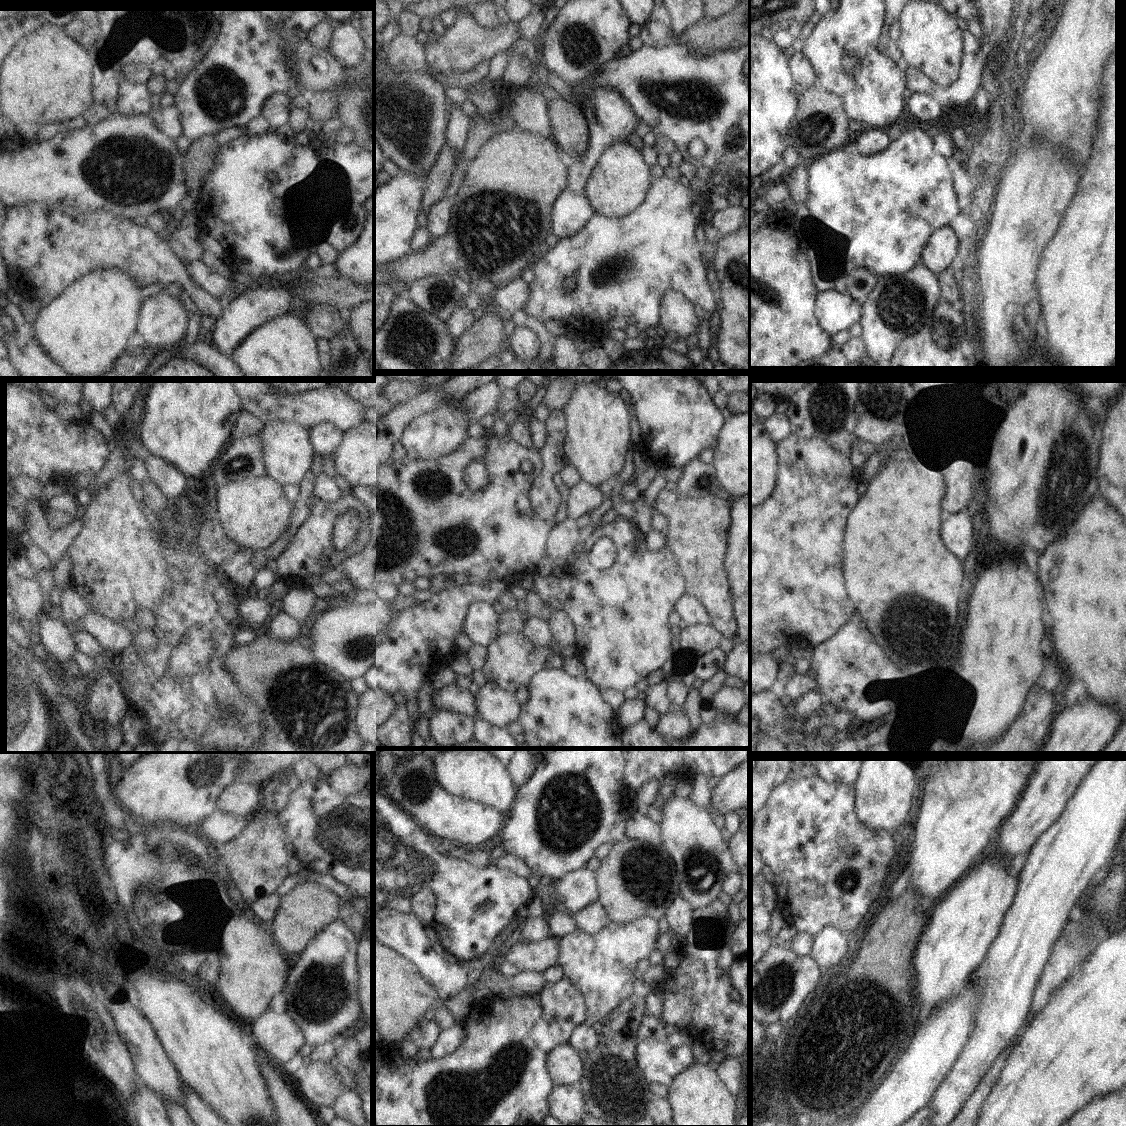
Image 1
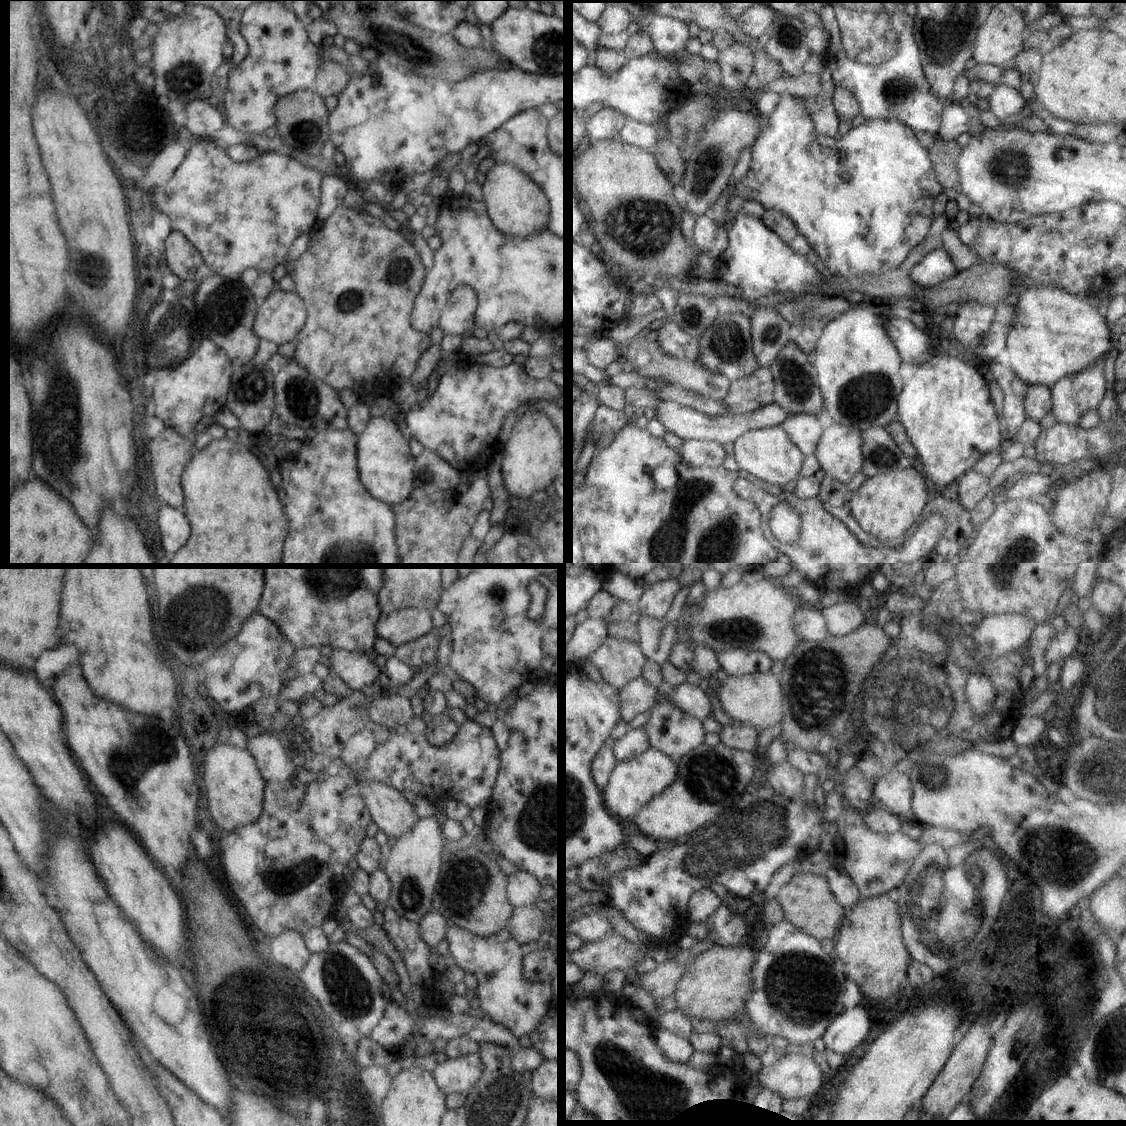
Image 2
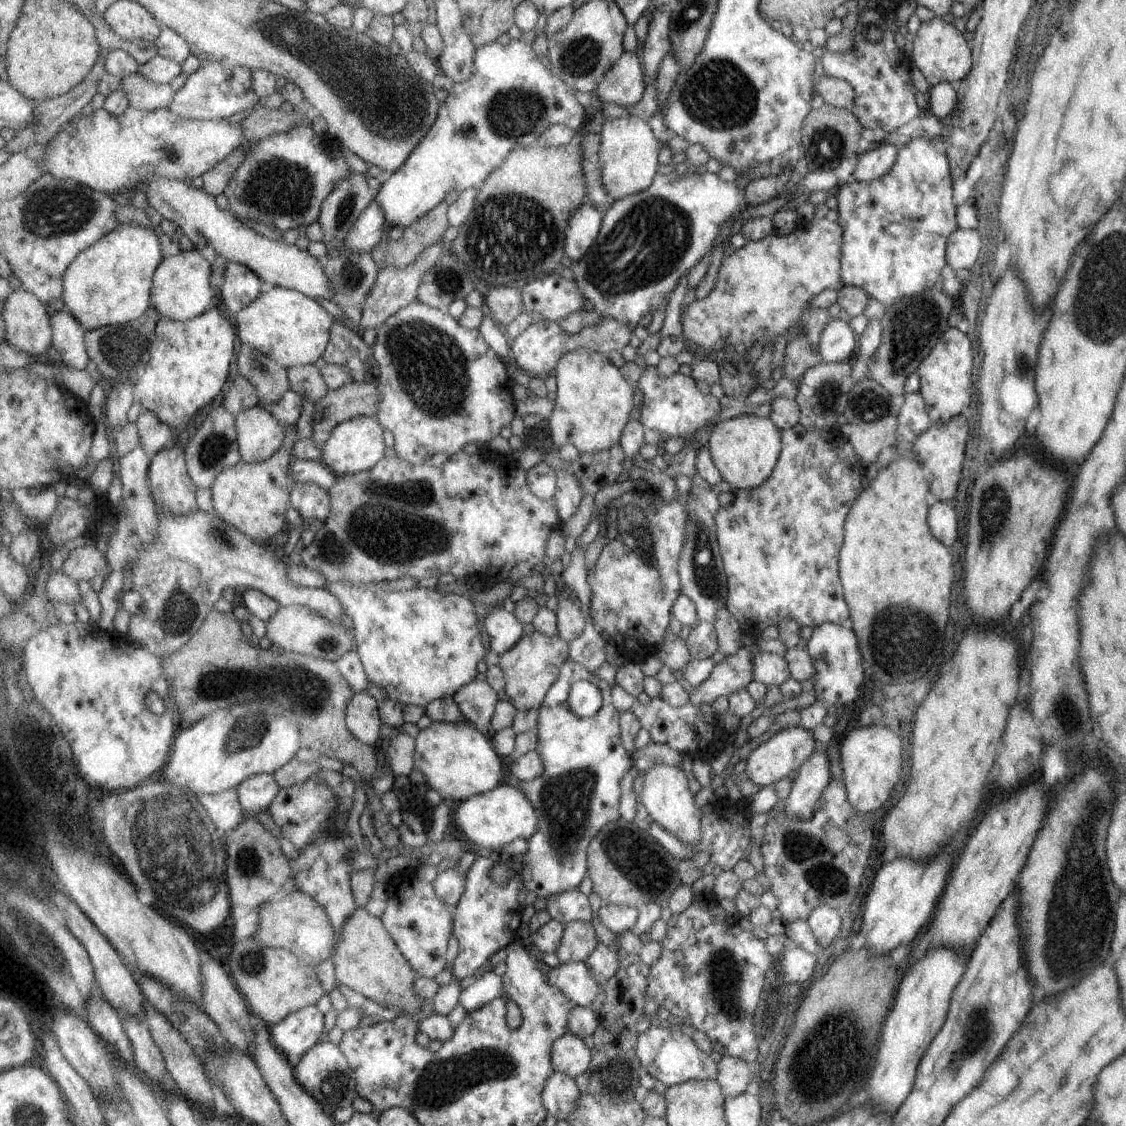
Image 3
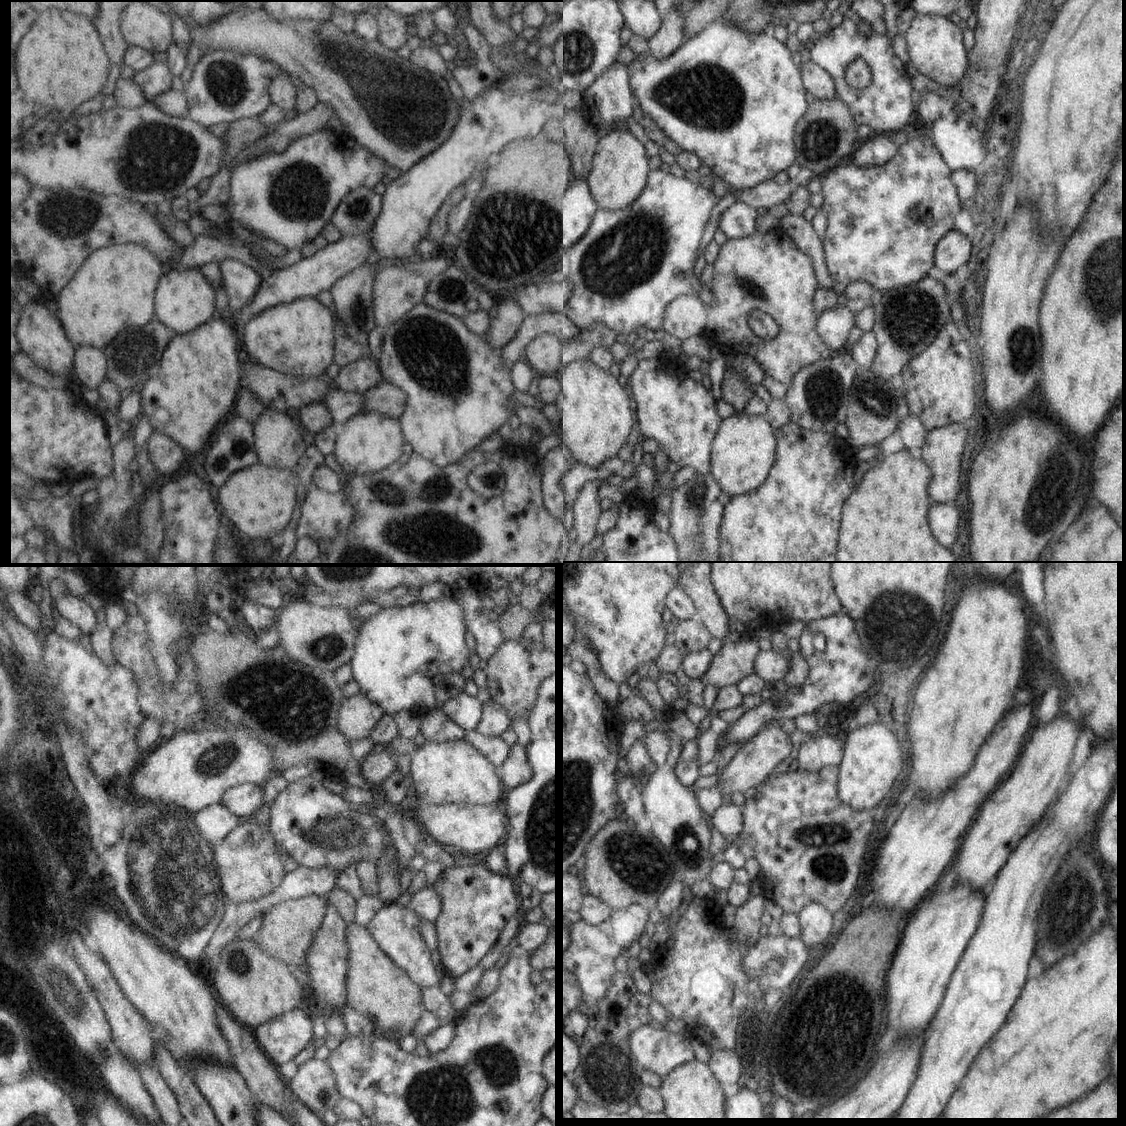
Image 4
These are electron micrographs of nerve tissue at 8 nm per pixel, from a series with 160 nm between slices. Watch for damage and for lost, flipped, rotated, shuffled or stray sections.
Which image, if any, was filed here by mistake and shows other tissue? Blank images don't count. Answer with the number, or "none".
none

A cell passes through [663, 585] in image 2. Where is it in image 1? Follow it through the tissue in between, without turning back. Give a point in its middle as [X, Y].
[482, 623]

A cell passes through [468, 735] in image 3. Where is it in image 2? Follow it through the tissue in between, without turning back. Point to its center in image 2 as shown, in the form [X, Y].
[631, 783]

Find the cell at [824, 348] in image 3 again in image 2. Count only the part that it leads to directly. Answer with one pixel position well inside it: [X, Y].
[279, 319]

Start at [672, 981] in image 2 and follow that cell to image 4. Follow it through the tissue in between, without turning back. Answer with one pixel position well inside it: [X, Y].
[396, 928]

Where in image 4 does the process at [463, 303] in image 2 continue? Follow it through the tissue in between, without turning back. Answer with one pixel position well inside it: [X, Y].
[765, 271]

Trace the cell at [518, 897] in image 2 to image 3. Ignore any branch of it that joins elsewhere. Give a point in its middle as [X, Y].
[571, 907]

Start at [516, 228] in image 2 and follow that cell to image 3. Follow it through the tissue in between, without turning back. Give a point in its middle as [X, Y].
[629, 151]

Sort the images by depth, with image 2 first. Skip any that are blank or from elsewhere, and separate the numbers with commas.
2, 1, 4, 3

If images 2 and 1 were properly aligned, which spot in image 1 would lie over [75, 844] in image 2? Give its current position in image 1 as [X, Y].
[1045, 848]

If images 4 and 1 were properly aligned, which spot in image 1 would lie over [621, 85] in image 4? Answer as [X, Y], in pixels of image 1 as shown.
[623, 82]

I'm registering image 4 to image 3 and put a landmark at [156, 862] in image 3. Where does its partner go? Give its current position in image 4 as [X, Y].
[147, 866]

